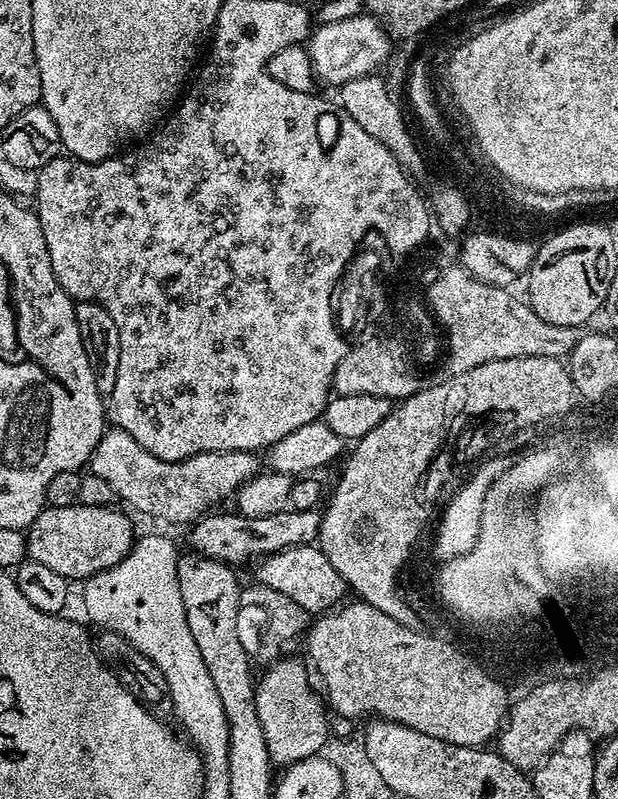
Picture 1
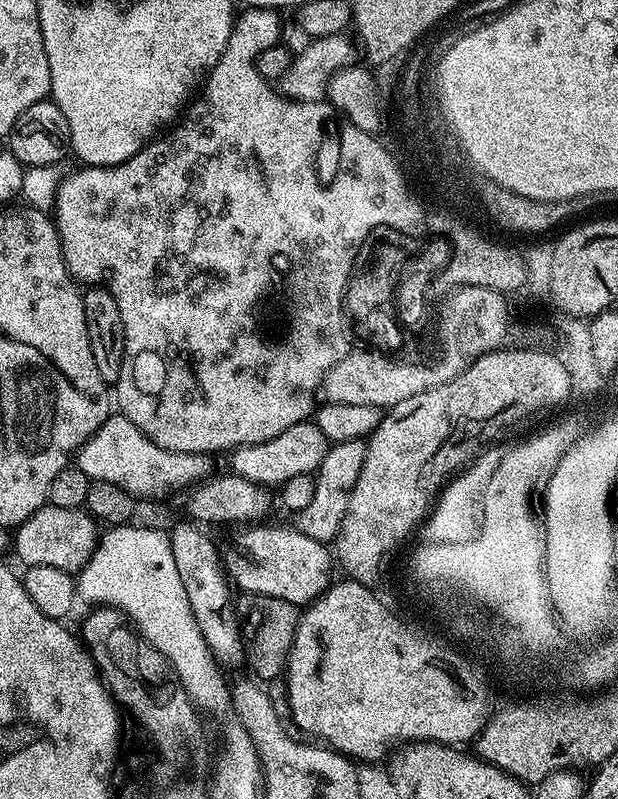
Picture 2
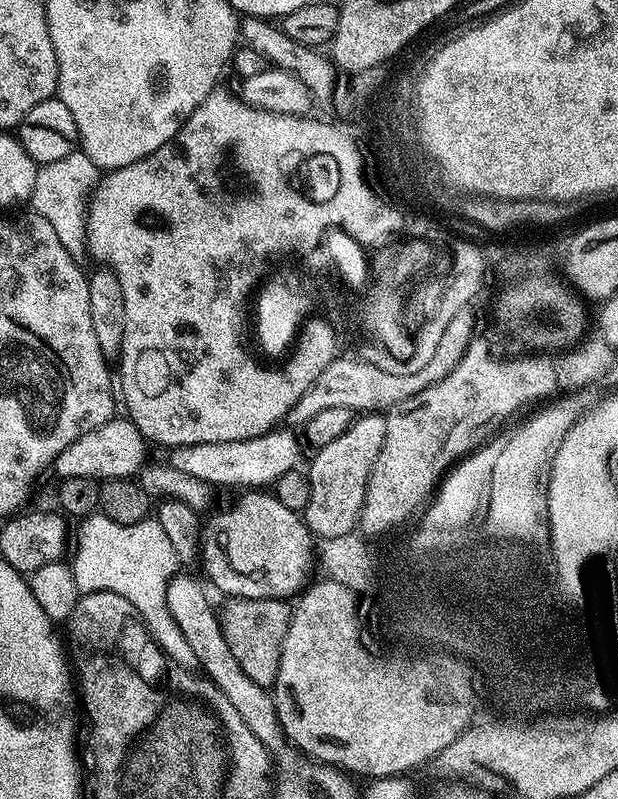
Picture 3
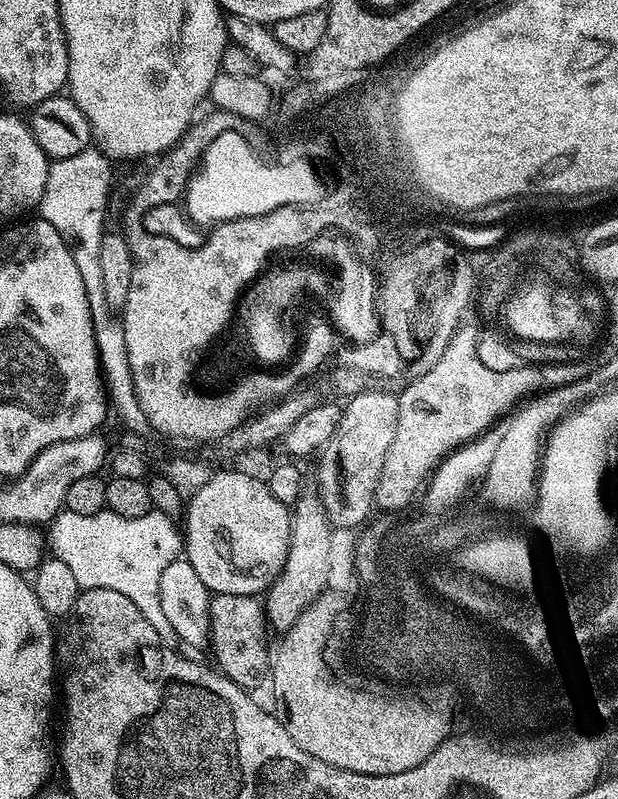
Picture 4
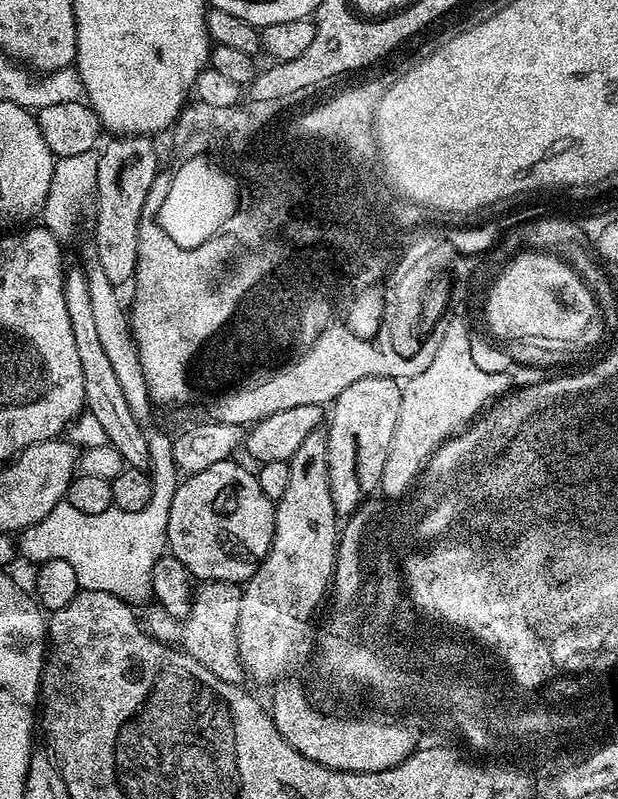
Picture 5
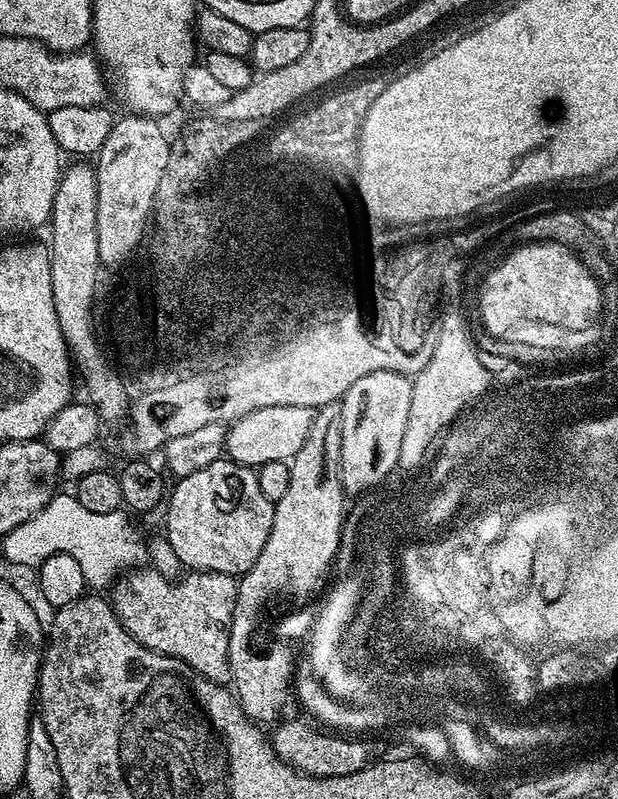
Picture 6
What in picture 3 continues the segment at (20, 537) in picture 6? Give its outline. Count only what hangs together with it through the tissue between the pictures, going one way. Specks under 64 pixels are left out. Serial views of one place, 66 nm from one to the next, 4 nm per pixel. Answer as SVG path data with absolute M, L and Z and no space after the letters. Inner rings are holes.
M102 514L83 517L79 524L80 529L74 532L76 553L70 556L70 563L80 593L110 590L114 594L122 594L122 598L138 610L148 633L169 661L181 668L195 669L194 651L167 606L167 584L177 571L178 557L174 546L170 546L170 538L166 538L166 530L162 530L154 518L123 524Z

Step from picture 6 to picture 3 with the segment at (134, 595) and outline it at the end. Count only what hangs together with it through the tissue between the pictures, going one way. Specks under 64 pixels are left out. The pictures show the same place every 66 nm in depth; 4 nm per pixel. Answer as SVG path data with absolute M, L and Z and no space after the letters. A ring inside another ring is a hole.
M228 598L219 609L220 629L234 656L234 662L259 686L268 690L276 683L278 662L282 652L282 638L290 626L292 608L284 600L255 600L254 598Z

